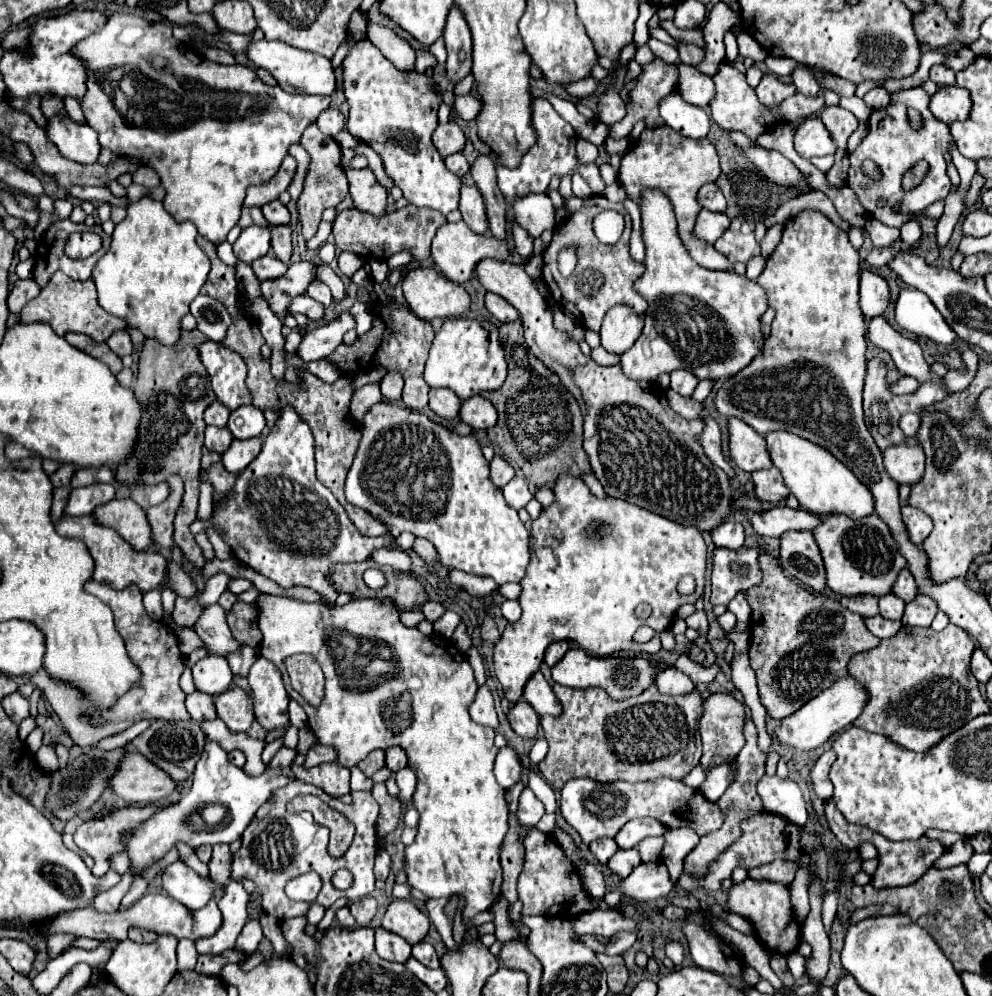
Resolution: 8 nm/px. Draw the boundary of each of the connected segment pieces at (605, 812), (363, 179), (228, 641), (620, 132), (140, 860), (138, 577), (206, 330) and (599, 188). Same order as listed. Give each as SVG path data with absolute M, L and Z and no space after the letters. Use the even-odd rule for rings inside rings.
M590 778L568 780L560 792L560 810L570 826L578 830L584 844L590 844L598 838L614 838L620 828L634 820L650 816L664 824L666 828L692 828L698 836L706 836L718 830L724 822L724 814L716 802L710 802L698 788L686 786L682 780L660 778L648 782L612 782L600 784Z
M342 150L342 166L346 168L346 178L350 182L350 196L358 210L370 212L374 216L382 216L386 212L386 196L388 190L376 182L376 176L370 168L354 170L350 168L350 160L354 158L354 150Z
M218 604L204 606L193 629L204 640L204 644L212 650L212 654L226 656L228 652L240 648L240 644L232 638L230 628L226 624L226 612Z
M660 58L644 64L636 86L630 90L628 114L612 126L612 138L628 138L638 120L644 120L650 130L664 126L658 104L672 92L678 92L678 66L666 64Z
M206 742L204 752L196 764L194 770L194 784L190 792L180 798L176 804L156 812L148 822L144 822L128 840L128 856L132 860L132 866L136 870L148 868L152 862L158 862L170 848L174 848L176 842L186 842L192 848L198 848L202 844L230 844L234 840L240 840L242 832L254 818L256 810L268 800L270 792L286 786L294 780L294 774L290 768L266 768L266 772L258 778L250 778L244 774L242 768L236 768L228 762L228 754L220 748L216 742ZM208 804L222 804L226 808L226 816L220 824L208 826L200 810Z
M62 514L62 518L56 524L56 530L62 536L82 538L86 542L88 552L94 558L92 580L96 580L100 584L108 584L112 588L126 588L130 584L136 584L142 592L146 592L146 590L158 588L164 580L164 568L168 564L164 556L160 556L158 552L138 552L138 550L134 550L124 538L120 538L120 534L116 530L98 524L92 514L82 516L82 518Z
M204 294L196 296L196 300L190 304L190 314L198 322L196 328L212 342L222 342L228 326L234 322L234 316L224 308L220 300Z
M536 98L532 102L532 128L536 130L536 142L534 146L522 156L520 160L520 166L514 168L514 170L508 170L502 162L500 162L500 156L492 152L494 160L496 160L496 174L498 174L498 186L500 190L504 192L508 204L512 204L516 198L520 196L526 196L526 194L532 194L532 192L546 192L548 190L548 184L552 180L552 176L572 176L574 172L580 174L588 186L592 188L594 194L602 194L604 192L604 180L600 176L600 170L594 162L588 162L588 164L582 164L578 162L576 158L576 134L574 134L574 128L560 118L560 114L552 108L552 104L544 98Z

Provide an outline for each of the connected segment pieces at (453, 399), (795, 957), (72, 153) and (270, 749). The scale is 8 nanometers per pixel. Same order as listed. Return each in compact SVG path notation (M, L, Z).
M432 388L430 390L430 408L438 416L452 416L458 418L462 400L448 388Z
M792 952L788 956L788 968L794 978L802 978L804 976L804 958L798 952Z
M68 114L66 116L52 116L46 124L46 136L56 144L62 156L80 162L92 164L98 160L100 144L96 132L84 122L74 122Z
M278 739L273 742L270 742L270 744L267 744L263 750L263 753L261 755L262 761L265 764L265 766L268 765L272 757L275 755L275 753L282 748L283 745L283 739Z

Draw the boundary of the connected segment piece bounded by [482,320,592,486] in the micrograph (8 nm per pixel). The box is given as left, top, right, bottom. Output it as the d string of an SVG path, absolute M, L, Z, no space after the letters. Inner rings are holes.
M522 322L502 324L500 342L506 350L508 378L496 392L482 392L498 408L498 422L488 430L490 442L536 486L554 484L562 472L572 476L592 472L582 448L580 406L564 384L560 384L560 378L530 352L522 338Z

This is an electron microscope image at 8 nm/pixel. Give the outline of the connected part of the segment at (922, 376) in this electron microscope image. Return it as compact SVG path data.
M876 316L876 318L870 320L868 338L874 346L886 350L892 356L892 360L894 360L896 368L900 370L900 374L912 376L920 384L928 382L928 380L940 380L940 376L932 374L930 366L924 362L920 346L914 340L910 340L910 338L902 336L900 332L896 332L884 320L884 316Z

